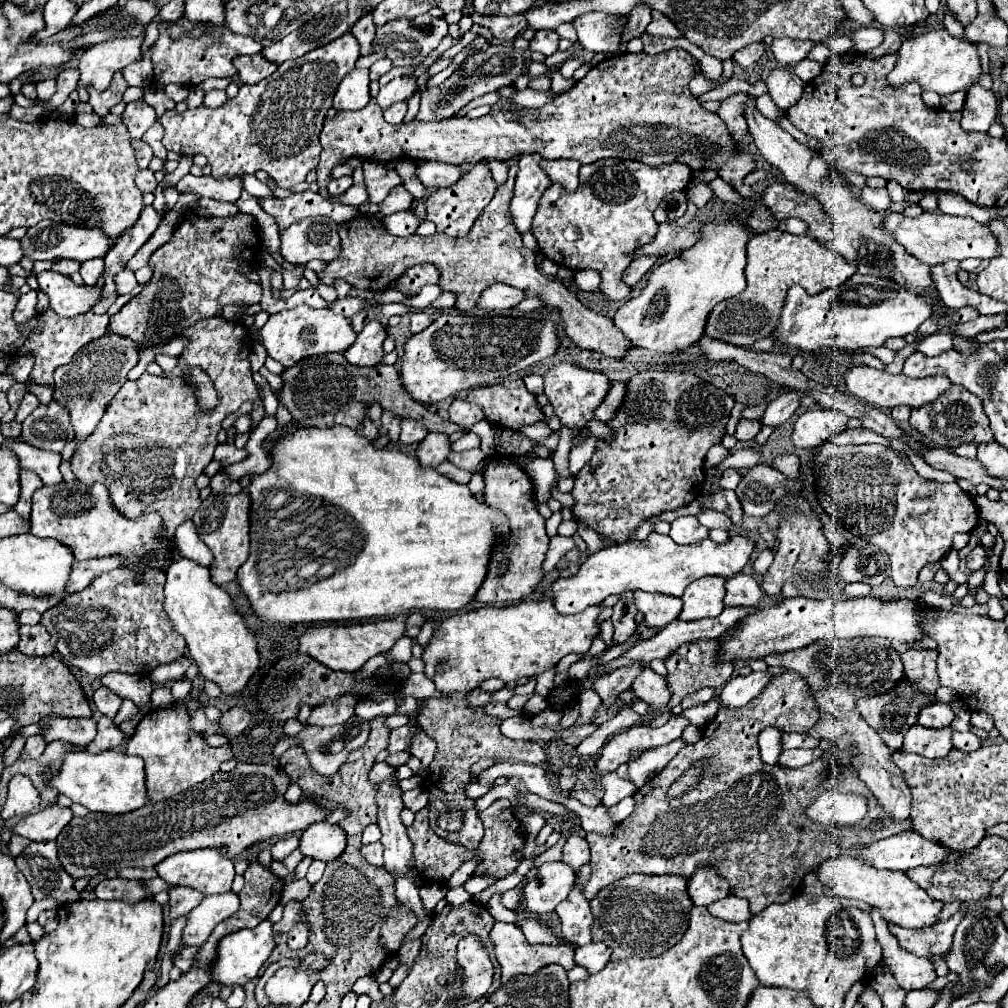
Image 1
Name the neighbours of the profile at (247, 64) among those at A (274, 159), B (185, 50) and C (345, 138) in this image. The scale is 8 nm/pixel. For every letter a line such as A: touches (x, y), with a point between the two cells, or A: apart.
A: touches (262, 79)
B: touches (239, 55)
C: apart

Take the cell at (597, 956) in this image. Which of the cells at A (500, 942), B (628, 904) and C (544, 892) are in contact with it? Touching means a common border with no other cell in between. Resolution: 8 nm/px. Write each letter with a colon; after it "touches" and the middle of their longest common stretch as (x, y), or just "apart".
A: touches (573, 955)
B: touches (606, 945)
C: apart

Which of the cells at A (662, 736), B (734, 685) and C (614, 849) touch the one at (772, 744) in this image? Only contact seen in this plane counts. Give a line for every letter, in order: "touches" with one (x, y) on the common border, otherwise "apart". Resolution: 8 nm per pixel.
A: apart
B: apart
C: touches (758, 745)

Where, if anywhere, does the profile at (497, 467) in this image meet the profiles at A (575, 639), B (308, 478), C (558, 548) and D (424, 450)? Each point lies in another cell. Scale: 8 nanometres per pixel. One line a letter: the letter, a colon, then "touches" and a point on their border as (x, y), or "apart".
A: touches (512, 602)
B: touches (497, 543)
C: touches (545, 555)
D: apart

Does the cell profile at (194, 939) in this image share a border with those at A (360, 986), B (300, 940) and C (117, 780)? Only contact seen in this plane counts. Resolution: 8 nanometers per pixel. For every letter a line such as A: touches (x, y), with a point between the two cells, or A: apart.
A: apart
B: apart
C: apart

